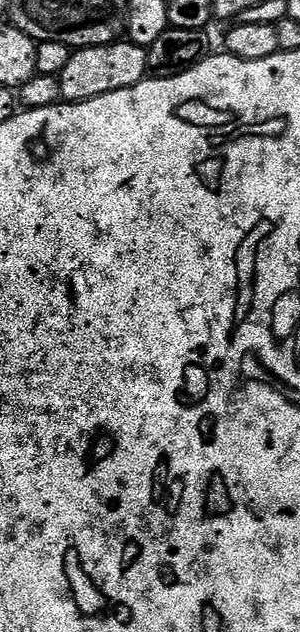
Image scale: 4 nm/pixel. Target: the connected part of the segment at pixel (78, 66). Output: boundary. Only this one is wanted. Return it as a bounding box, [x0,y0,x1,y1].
[58,41,148,103]

